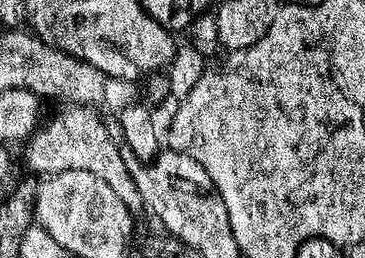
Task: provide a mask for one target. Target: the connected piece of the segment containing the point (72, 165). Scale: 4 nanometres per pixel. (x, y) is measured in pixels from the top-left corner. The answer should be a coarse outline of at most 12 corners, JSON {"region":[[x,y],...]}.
{"region":[[62,110],[25,144],[42,177],[100,177],[129,211],[140,190],[97,110]]}

